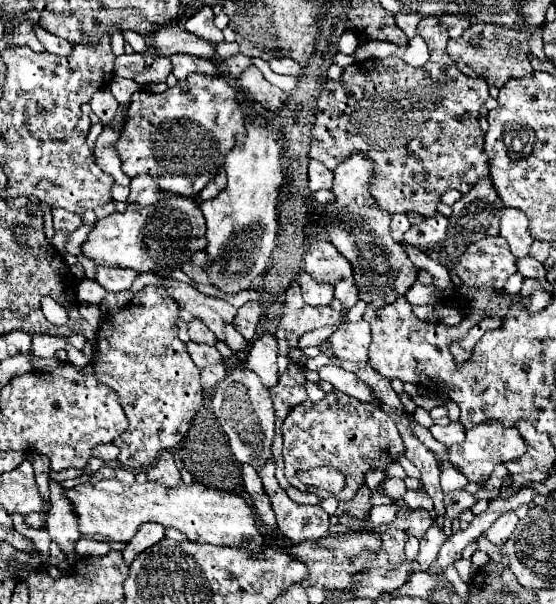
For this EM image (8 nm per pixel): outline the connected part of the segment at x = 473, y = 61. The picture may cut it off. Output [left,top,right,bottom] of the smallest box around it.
[450,23,532,89]

